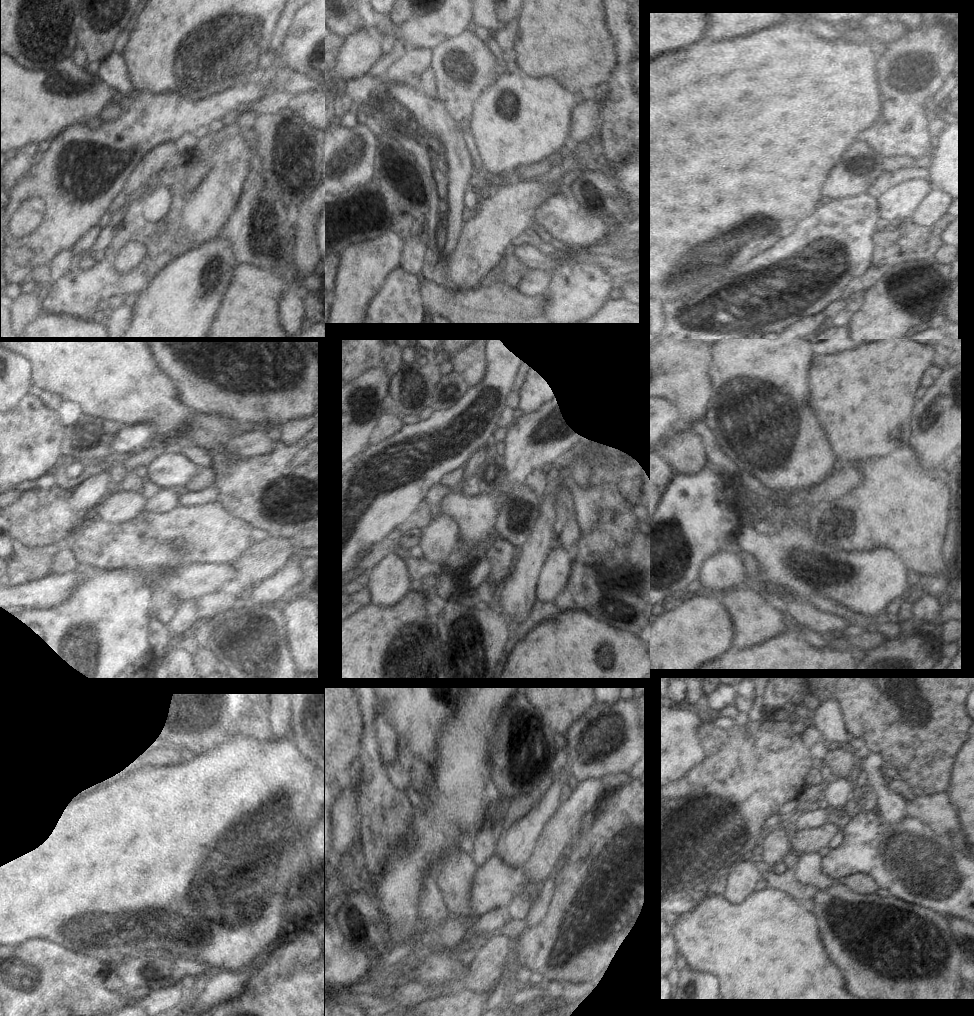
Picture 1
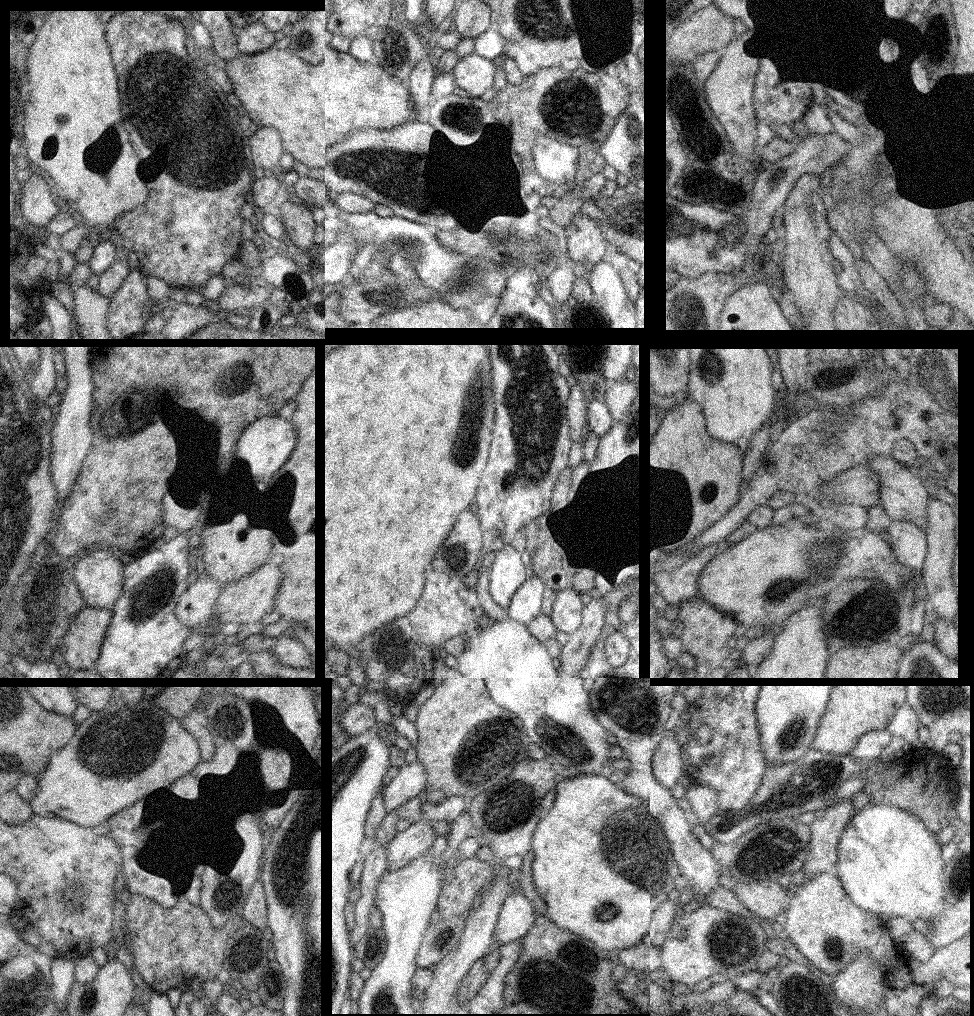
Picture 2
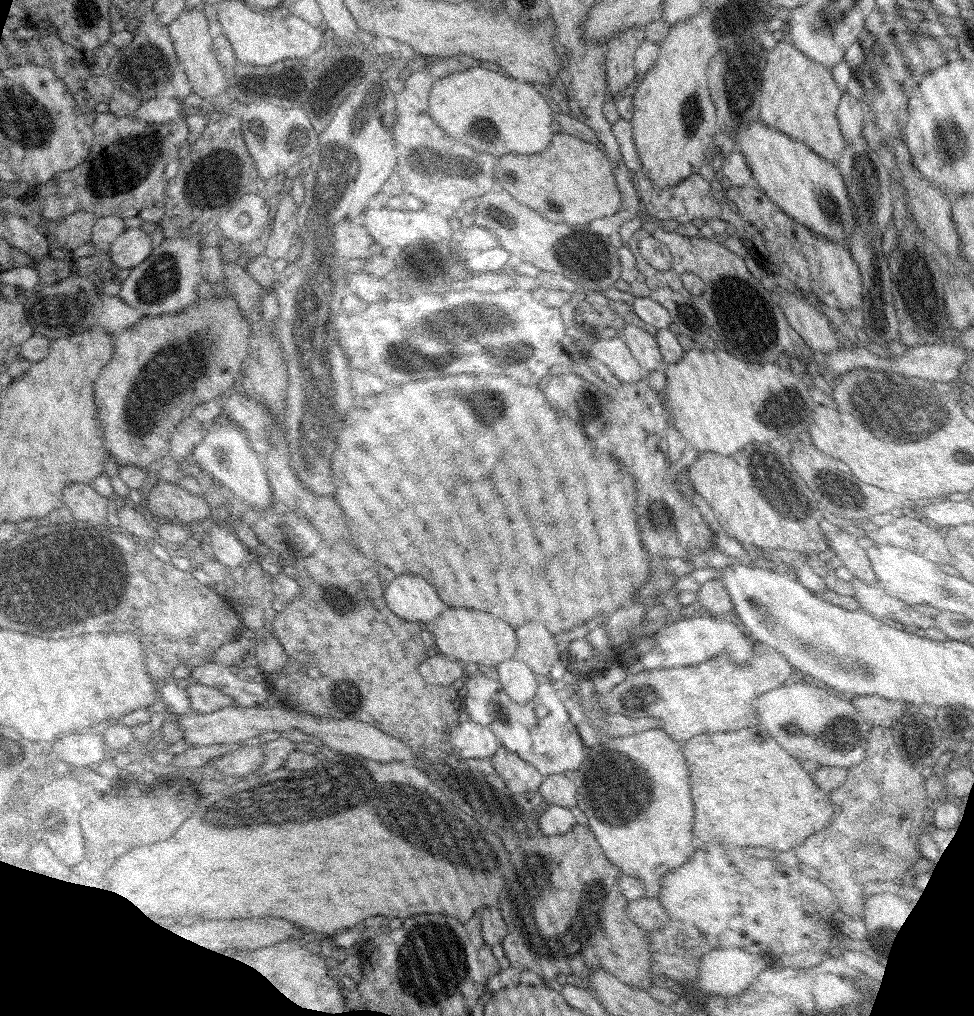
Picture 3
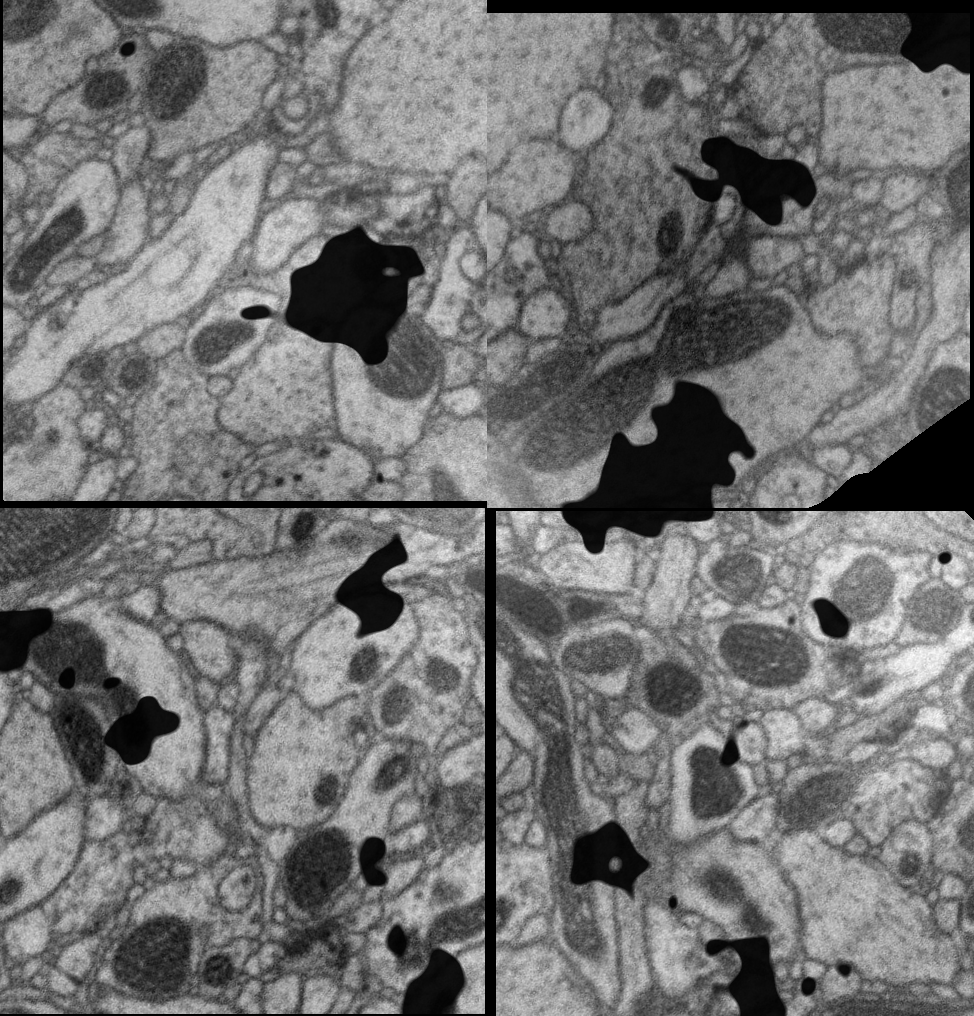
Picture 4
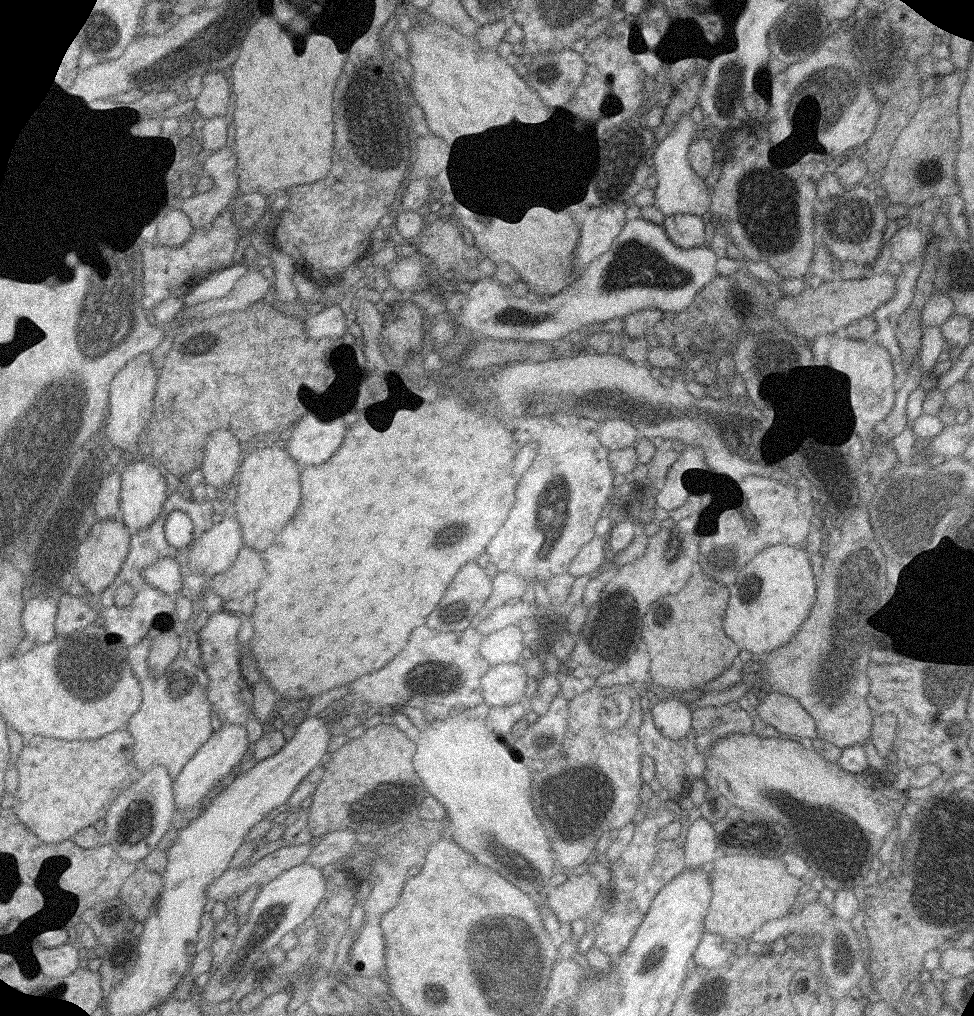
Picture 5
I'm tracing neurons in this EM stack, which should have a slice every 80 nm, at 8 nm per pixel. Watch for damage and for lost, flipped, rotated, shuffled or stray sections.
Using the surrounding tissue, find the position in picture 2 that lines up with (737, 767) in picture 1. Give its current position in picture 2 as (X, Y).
(169, 217)

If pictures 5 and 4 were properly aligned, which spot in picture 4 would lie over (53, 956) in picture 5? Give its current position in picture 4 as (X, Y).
(94, 432)

